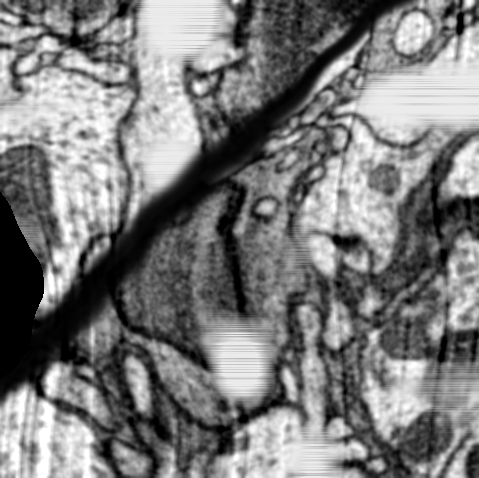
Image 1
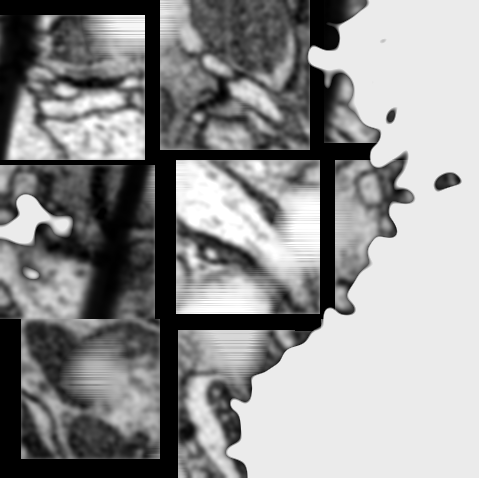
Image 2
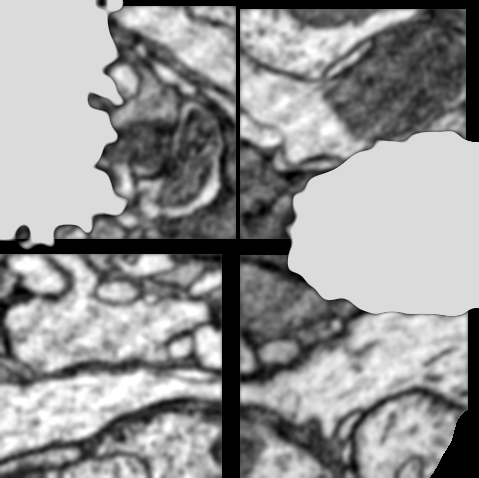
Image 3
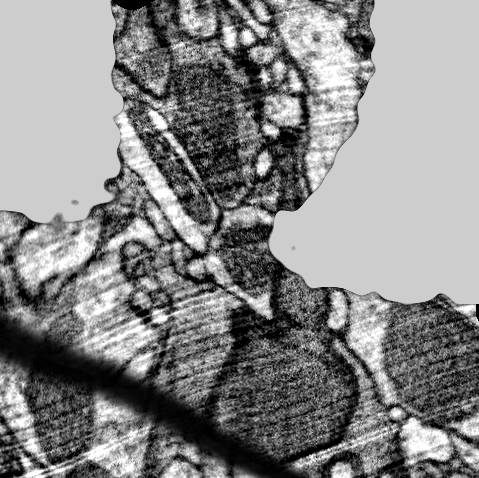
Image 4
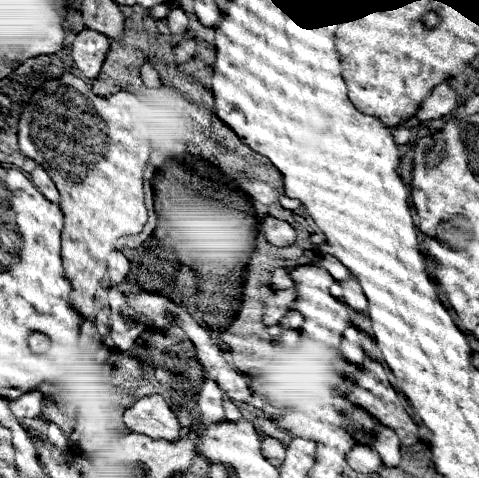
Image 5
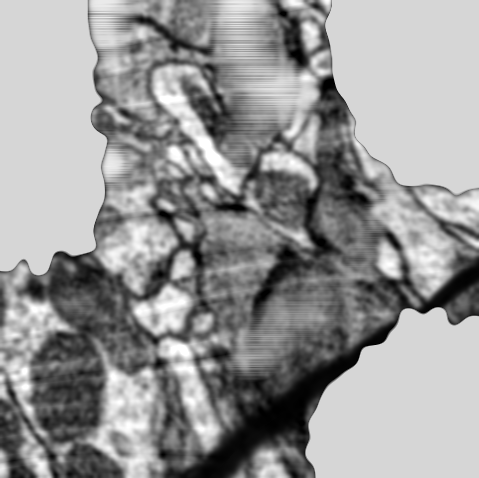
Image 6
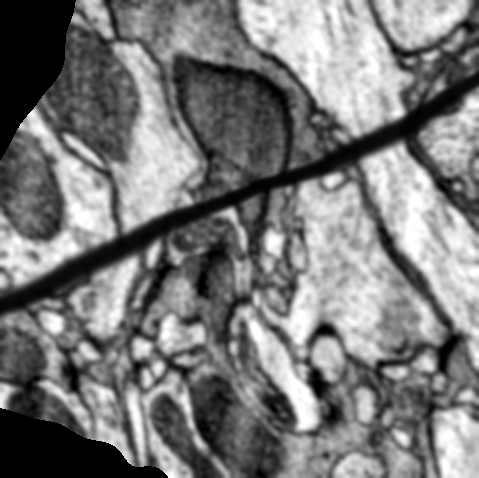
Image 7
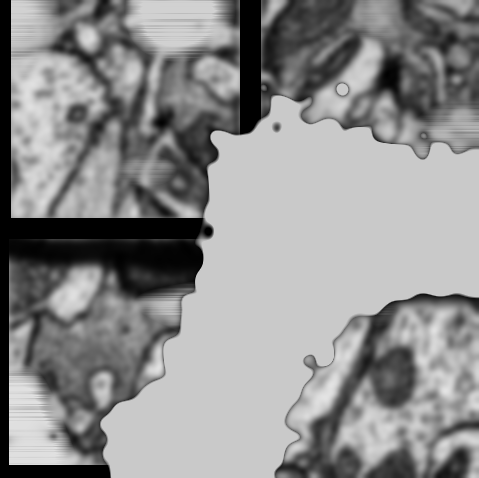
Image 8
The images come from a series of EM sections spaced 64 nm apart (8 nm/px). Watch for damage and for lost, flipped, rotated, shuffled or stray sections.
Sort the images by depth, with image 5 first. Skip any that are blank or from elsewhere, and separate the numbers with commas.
5, 8, 7, 3, 2, 1, 4, 6

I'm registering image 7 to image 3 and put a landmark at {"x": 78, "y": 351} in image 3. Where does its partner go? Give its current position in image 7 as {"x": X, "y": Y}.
{"x": 388, "y": 275}

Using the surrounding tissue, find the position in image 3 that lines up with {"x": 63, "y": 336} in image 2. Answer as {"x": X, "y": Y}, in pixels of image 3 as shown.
{"x": 207, "y": 459}

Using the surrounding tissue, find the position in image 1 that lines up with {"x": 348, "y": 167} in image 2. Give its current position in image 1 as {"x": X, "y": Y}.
{"x": 364, "y": 121}

